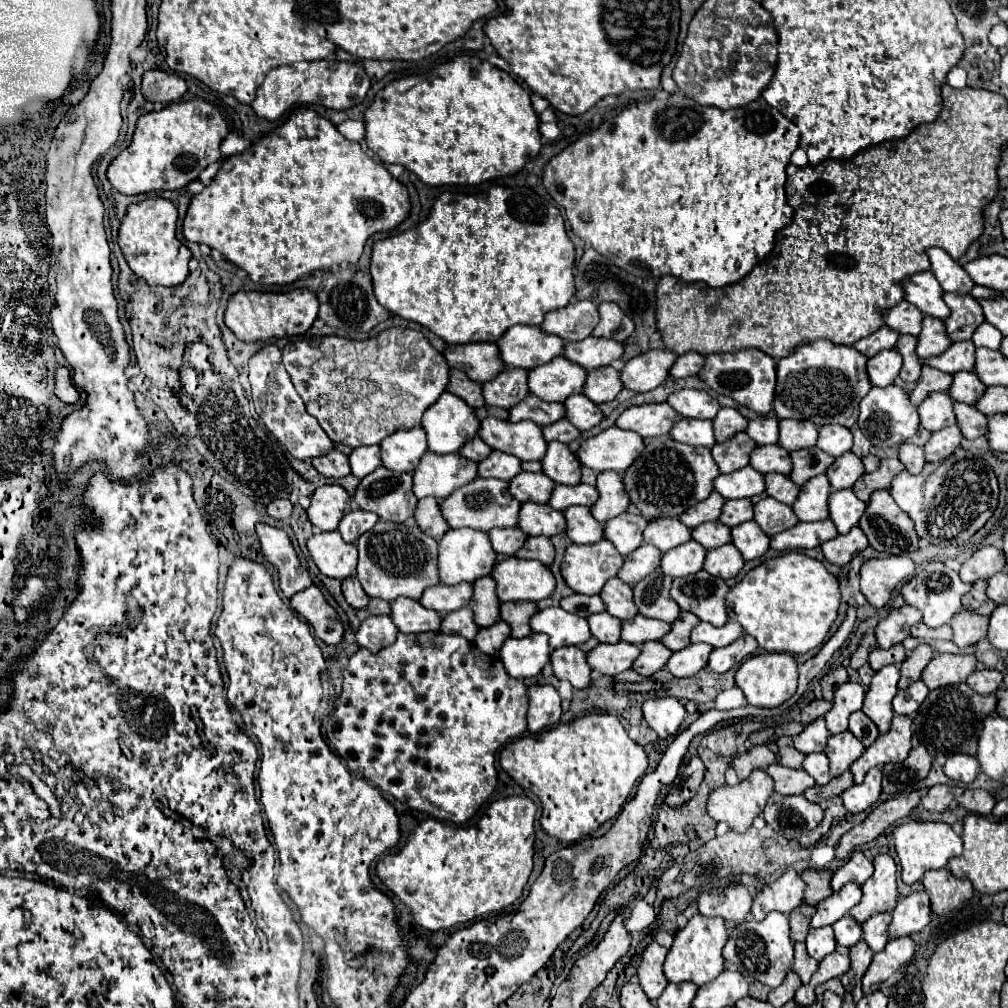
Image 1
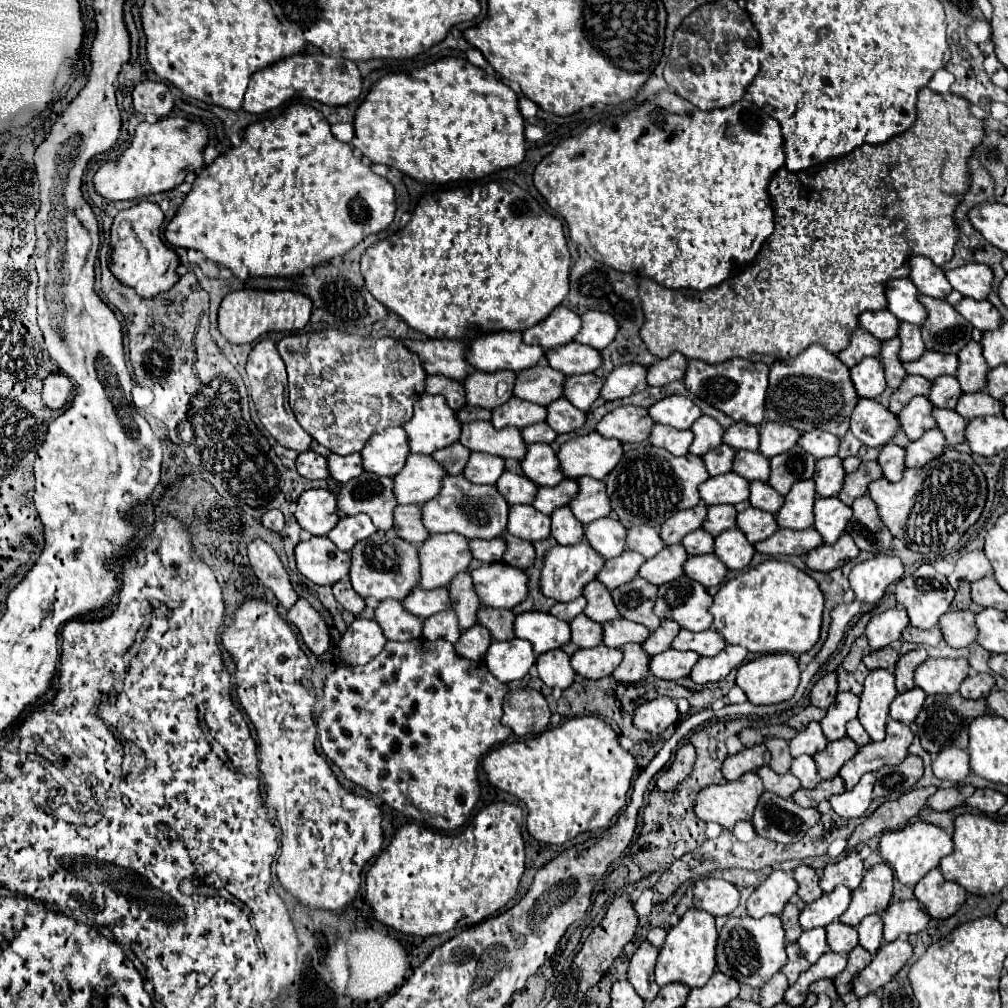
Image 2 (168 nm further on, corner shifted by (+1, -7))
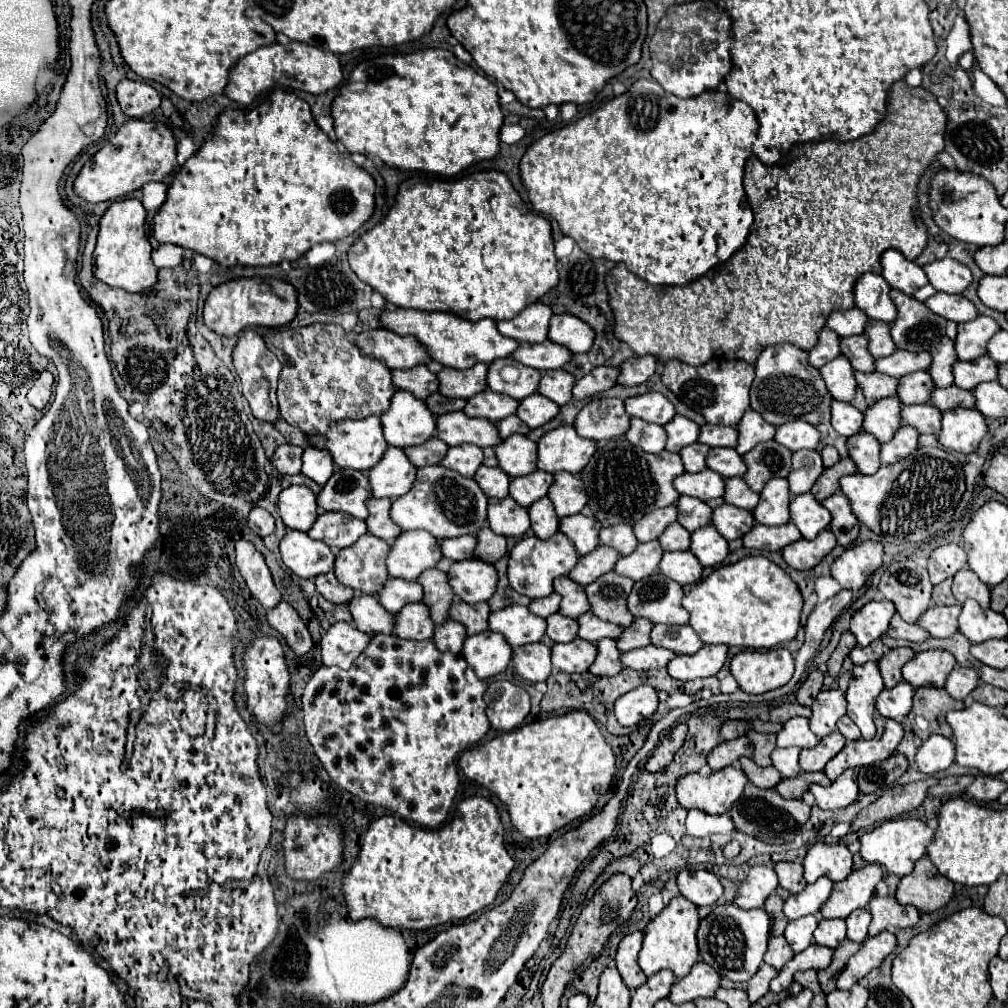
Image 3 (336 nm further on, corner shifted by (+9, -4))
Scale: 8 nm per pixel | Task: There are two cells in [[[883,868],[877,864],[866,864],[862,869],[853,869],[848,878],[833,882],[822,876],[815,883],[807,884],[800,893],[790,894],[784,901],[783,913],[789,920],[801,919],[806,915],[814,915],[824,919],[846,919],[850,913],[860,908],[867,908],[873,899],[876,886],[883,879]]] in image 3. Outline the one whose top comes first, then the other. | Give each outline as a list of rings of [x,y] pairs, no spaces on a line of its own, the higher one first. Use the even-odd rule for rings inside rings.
[[[866,864],[862,869],[853,869],[848,878],[834,882],[830,897],[820,907],[818,917],[846,919],[852,911],[867,908],[877,884],[883,879],[883,870],[880,865]]]
[[[822,876],[815,883],[807,884],[800,893],[790,894],[784,901],[783,913],[789,920],[801,919],[806,915],[818,916],[820,907],[826,903],[834,882]]]

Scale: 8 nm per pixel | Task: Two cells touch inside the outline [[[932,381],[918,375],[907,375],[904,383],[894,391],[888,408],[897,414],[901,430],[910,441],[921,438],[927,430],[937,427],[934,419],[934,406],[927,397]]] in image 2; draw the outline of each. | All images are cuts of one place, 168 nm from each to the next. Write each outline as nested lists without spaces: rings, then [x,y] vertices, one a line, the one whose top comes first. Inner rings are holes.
[[[907,375],[904,383],[894,391],[890,399],[888,408],[893,411],[893,414],[899,414],[910,400],[918,396],[927,396],[932,388],[932,381],[927,380],[918,375]]]
[[[921,395],[912,398],[905,409],[897,414],[901,422],[901,430],[904,431],[910,441],[920,439],[927,430],[937,427],[937,422],[933,416],[934,408],[930,398]]]

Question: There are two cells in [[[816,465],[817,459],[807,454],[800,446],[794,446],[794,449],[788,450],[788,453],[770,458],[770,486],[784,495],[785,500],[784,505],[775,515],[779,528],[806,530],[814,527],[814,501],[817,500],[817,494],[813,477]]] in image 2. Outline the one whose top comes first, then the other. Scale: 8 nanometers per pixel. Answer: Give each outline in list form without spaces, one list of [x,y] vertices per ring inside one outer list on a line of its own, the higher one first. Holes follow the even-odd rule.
[[[794,446],[788,453],[770,458],[770,486],[786,496],[795,482],[813,479],[816,465],[814,456],[800,446]]]
[[[813,479],[795,482],[784,500],[784,505],[775,515],[779,528],[806,530],[814,527],[817,494]]]

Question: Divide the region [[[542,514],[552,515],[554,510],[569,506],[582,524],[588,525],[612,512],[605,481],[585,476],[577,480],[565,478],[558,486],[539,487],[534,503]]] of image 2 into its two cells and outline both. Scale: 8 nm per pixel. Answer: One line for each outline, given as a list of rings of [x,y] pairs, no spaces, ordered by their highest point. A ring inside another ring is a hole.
[[[590,476],[577,479],[579,492],[570,502],[570,509],[582,524],[588,525],[600,518],[607,518],[612,512],[605,481],[595,480]]]
[[[565,478],[558,486],[539,487],[538,494],[535,496],[534,503],[531,504],[542,514],[552,515],[554,510],[569,506],[573,498],[577,498],[579,484],[577,480]]]

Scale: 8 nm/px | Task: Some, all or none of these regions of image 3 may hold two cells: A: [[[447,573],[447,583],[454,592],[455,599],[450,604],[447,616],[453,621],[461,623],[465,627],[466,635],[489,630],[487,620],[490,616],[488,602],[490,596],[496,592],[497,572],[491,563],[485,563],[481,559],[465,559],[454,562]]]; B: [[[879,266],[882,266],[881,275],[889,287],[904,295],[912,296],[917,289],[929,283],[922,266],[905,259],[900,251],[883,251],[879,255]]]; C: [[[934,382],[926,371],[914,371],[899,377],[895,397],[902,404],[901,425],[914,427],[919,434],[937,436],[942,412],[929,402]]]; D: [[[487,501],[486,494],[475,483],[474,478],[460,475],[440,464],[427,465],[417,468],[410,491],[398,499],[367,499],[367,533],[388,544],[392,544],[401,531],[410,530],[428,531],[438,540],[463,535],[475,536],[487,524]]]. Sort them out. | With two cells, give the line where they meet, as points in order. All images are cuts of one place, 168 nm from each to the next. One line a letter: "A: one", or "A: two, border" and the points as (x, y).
A: two, border (455, 598), (459, 597), (464, 602), (470, 604), (480, 601), (487, 602)
B: one
C: two, border (929, 402), (918, 402), (902, 406)
D: two, border (391, 500), (388, 513), (401, 530)

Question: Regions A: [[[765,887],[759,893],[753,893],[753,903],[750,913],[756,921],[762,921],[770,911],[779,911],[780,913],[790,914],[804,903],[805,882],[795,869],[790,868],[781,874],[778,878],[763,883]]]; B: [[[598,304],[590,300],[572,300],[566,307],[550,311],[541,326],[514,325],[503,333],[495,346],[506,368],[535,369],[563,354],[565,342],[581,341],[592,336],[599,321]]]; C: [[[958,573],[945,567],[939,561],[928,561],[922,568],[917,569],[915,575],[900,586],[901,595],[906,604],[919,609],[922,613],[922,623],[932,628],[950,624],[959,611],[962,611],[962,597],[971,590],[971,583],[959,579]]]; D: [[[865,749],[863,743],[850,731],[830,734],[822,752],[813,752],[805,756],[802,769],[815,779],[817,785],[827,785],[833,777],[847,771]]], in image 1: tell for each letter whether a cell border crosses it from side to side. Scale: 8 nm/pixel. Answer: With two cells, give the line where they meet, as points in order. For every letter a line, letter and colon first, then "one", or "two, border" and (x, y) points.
A: one
B: two, border (540, 326), (542, 330), (556, 334), (565, 341)
C: one
D: two, border (822, 751), (828, 760), (828, 774), (831, 778)

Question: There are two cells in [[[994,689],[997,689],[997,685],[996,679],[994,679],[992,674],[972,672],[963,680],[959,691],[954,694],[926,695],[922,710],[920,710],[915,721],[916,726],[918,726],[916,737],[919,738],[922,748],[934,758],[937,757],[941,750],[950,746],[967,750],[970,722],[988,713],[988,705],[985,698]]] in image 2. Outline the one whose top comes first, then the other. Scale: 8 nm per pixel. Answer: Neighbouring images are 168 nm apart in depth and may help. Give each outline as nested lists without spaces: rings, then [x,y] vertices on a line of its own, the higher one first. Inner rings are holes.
[[[972,672],[963,680],[959,692],[964,698],[978,700],[988,697],[994,689],[997,689],[997,685],[992,674]]]
[[[959,691],[949,695],[926,695],[922,710],[915,721],[918,726],[916,737],[919,738],[922,748],[934,758],[941,750],[950,746],[967,750],[970,722],[986,713],[988,713],[988,705],[985,699],[967,699],[961,696]]]

